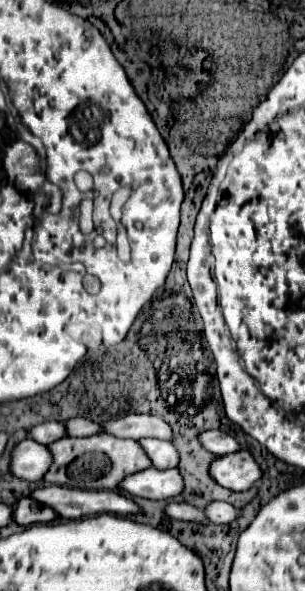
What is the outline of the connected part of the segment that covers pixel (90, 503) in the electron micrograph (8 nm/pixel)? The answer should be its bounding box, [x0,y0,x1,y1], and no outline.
[29,485,137,519]

